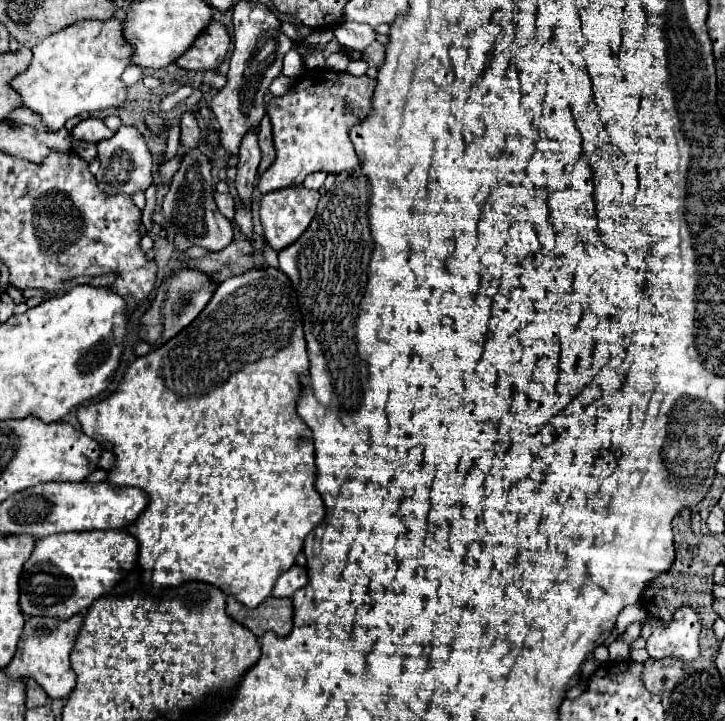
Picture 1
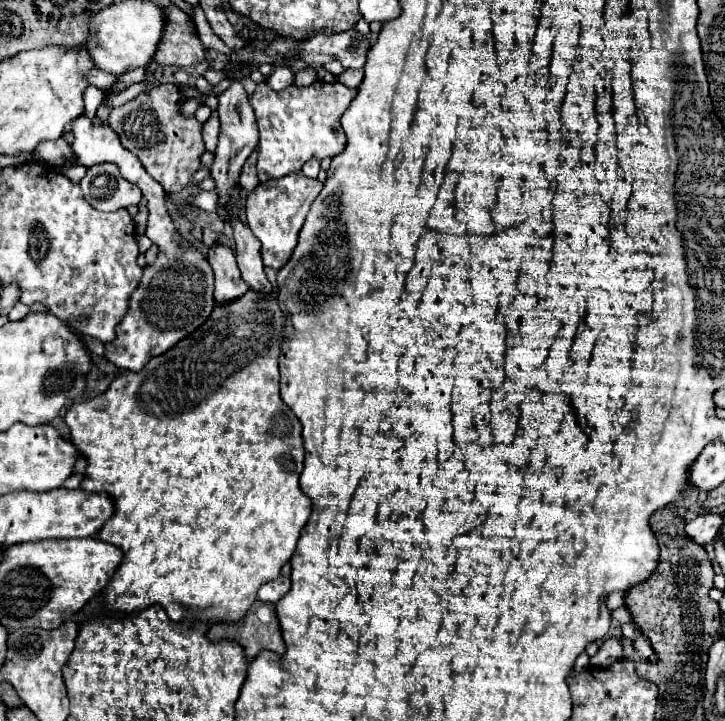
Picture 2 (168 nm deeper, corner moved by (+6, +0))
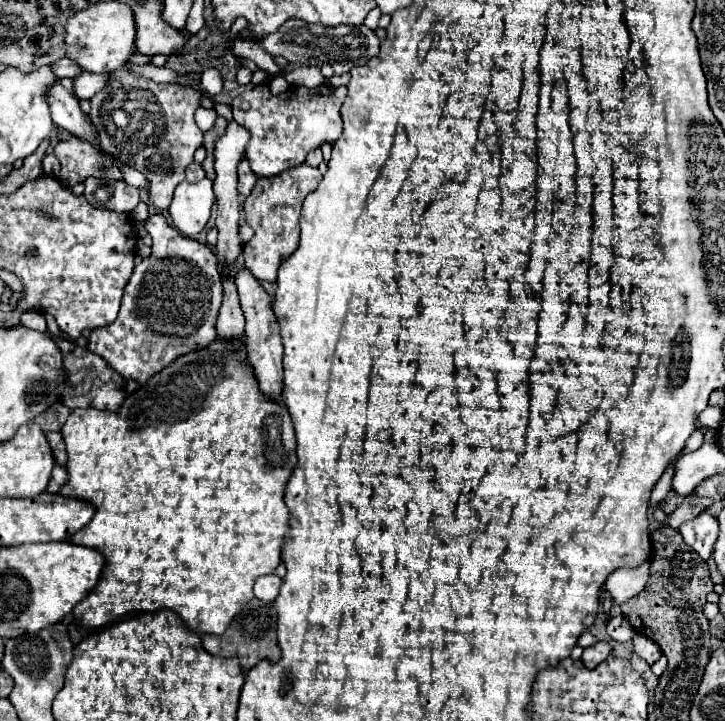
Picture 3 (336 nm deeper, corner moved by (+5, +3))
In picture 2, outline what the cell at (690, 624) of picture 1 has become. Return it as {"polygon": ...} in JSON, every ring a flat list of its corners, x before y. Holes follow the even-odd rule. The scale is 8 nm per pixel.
{"polygon":[[638,636,638,638,634,640,634,650,636,650,638,654,642,654,644,658,650,658,650,656,654,654,654,650,652,650,648,638,644,638,644,636]]}

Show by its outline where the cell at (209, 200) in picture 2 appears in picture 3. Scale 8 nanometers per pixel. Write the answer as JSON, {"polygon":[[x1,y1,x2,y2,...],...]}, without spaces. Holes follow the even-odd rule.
{"polygon":[[205,177,199,183,181,181,177,185,177,191,175,191,171,207,169,207,173,225,183,235,189,235,189,237,197,235,209,221,213,203,215,203,215,195,213,195,211,179]]}

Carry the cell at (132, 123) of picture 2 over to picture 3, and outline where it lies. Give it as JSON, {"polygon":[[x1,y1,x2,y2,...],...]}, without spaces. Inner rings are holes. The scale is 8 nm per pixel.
{"polygon":[[125,67,111,75,109,87,91,99,89,113,101,131,101,147,105,147,105,153,137,167,151,183,149,197,155,209,167,211,175,187,185,181,185,169,203,143,203,133,193,119,203,95,191,87,139,79,129,75]]}

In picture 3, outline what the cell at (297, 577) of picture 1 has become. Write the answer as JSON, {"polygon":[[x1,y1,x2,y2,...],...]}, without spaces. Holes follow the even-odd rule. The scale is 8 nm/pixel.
{"polygon":[[261,575,257,581,255,581,255,597,265,601,265,603,271,603,277,595,279,595,279,587,281,587,283,579,277,577,277,575]]}

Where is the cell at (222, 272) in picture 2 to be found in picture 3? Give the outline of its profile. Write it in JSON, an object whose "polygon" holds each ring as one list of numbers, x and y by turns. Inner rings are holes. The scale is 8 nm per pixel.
{"polygon":[[229,275,223,277,223,305,219,309,217,319,217,335,223,339,239,339,243,335,245,327,245,315,241,309,239,293]]}

